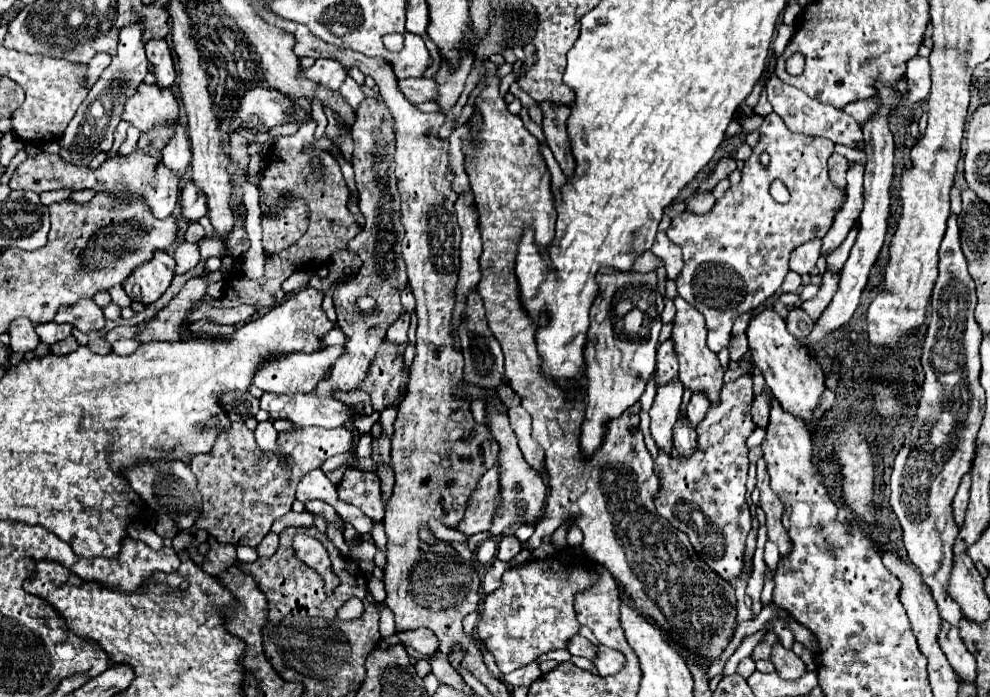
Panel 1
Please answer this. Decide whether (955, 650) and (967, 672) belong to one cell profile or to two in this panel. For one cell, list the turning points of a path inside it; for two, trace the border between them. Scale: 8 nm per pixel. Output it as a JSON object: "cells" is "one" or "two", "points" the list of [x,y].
{"cells":"one","points":[[961,666]]}

